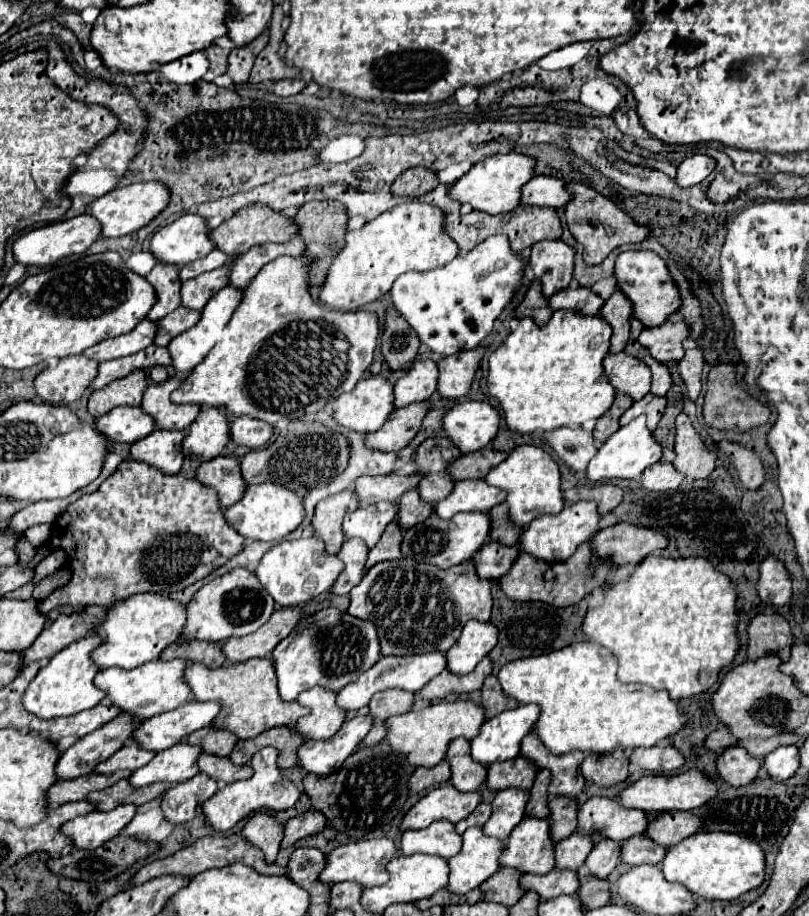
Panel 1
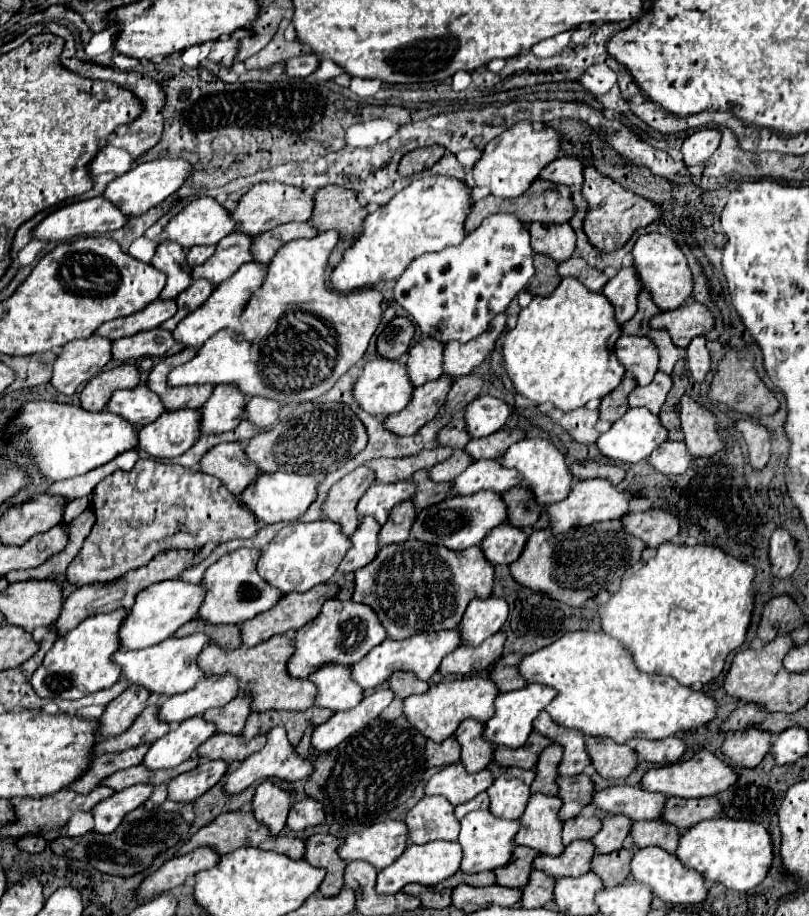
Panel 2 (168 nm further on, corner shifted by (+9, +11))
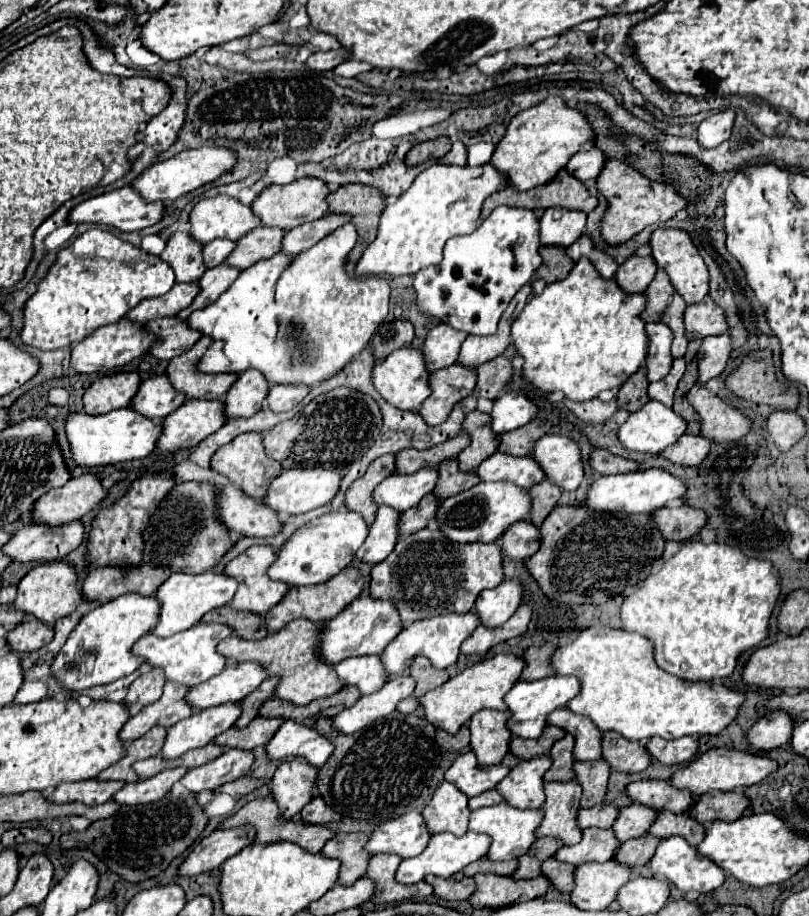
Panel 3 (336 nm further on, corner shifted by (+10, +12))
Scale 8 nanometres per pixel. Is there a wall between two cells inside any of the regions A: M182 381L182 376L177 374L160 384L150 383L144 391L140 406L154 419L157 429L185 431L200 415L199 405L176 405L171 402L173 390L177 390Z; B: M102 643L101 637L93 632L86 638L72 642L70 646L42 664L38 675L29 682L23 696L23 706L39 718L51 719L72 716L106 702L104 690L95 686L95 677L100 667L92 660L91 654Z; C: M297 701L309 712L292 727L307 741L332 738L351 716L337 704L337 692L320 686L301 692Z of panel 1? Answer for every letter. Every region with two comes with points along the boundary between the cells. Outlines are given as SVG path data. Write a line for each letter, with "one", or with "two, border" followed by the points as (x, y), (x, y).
A: one
B: one
C: one

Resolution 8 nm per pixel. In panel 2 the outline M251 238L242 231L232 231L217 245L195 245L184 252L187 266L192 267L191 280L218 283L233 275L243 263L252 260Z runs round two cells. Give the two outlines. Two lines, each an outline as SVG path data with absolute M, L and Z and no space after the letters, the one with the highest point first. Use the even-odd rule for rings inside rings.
M232 231L223 237L216 245L214 255L205 263L194 265L191 269L191 280L207 280L207 282L218 283L233 275L235 270L243 263L252 260L250 254L251 238L242 231Z
M195 245L195 247L191 247L184 252L184 260L187 266L193 267L205 263L207 259L210 259L211 255L214 255L215 250L215 245Z

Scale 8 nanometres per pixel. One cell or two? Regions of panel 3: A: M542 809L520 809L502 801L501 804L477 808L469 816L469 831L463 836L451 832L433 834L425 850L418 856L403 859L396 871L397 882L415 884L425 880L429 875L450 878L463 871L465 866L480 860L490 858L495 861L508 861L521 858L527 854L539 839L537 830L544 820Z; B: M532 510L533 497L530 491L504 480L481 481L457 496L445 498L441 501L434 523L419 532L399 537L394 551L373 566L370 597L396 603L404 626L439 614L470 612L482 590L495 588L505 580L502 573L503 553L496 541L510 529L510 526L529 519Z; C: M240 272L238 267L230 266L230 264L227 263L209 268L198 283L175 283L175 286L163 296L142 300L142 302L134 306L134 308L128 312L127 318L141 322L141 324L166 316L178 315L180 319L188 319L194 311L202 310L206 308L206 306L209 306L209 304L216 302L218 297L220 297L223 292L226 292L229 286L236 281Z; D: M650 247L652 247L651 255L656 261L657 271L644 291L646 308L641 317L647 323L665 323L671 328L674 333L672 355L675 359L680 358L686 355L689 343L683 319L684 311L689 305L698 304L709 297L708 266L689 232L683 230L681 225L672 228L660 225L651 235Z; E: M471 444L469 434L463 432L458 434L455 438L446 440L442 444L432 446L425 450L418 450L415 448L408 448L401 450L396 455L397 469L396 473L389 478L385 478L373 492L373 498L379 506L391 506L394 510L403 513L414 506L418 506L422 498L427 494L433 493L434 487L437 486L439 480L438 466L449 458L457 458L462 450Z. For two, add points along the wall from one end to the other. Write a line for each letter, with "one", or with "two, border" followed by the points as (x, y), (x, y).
A: two, border (469, 831), (483, 832), (490, 837), (490, 845), (485, 856)
B: two, border (432, 523), (447, 537), (460, 543), (495, 541)
C: two, border (196, 283), (200, 286), (196, 296), (185, 308), (176, 314)
D: two, border (657, 267), (660, 267), (665, 272), (673, 287), (688, 305)
E: two, border (437, 467), (421, 467), (412, 473), (396, 473)

